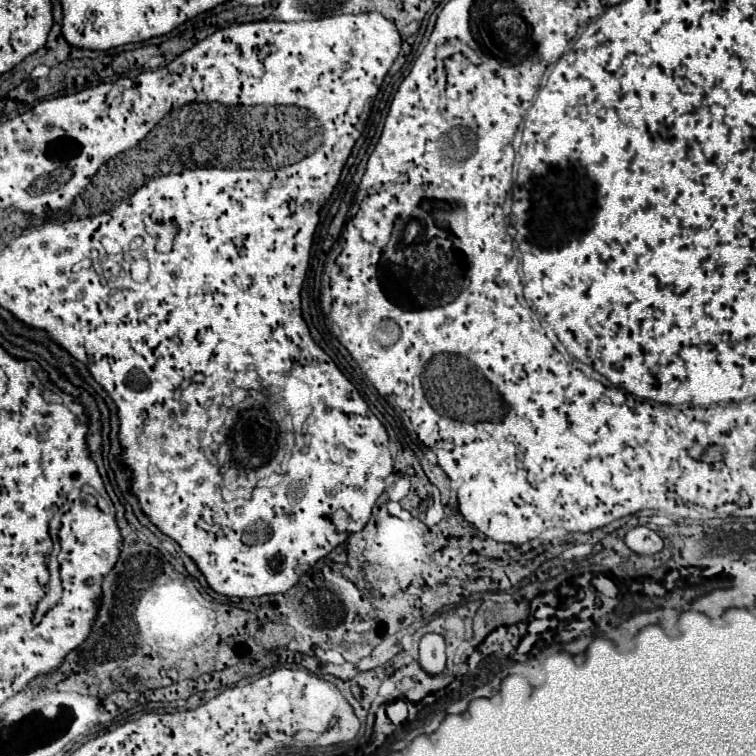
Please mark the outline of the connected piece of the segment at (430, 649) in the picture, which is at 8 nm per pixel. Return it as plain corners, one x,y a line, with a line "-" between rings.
426,633
420,641
420,667
428,675
438,675
446,669
446,653
444,653
444,639
438,633

